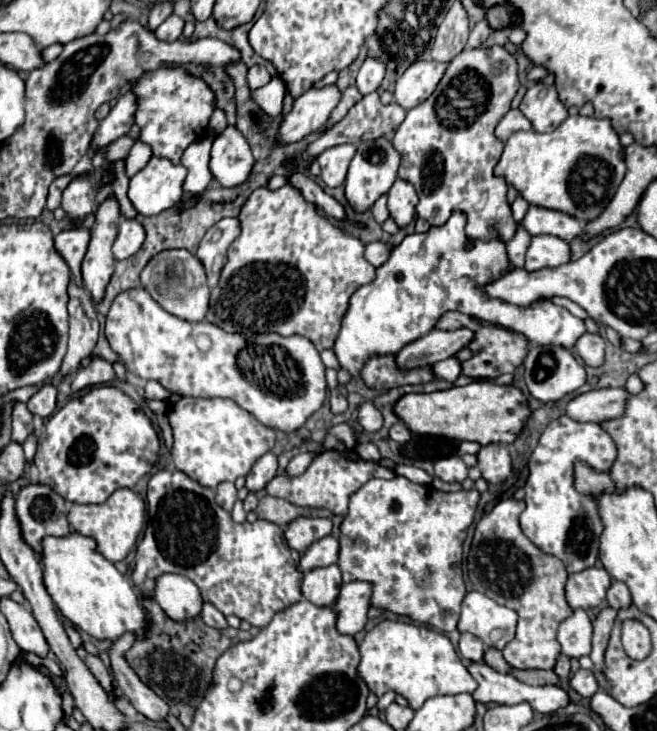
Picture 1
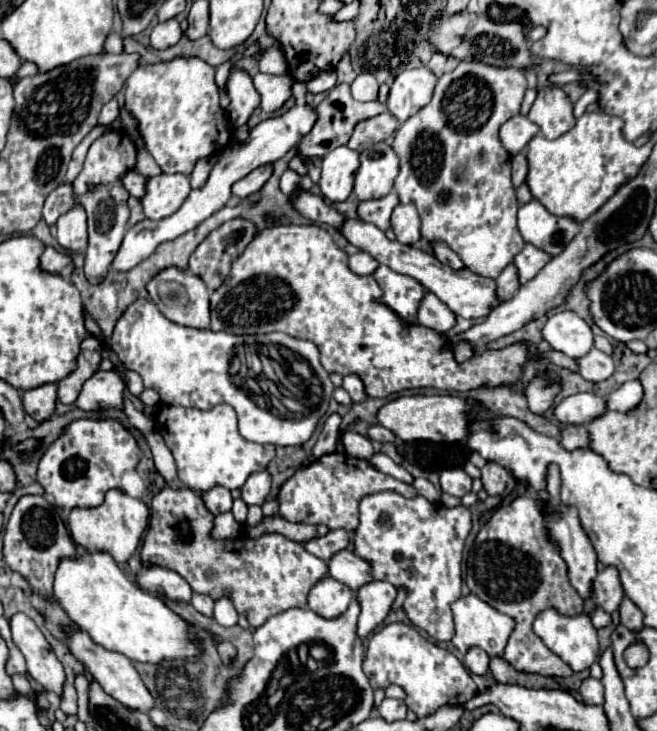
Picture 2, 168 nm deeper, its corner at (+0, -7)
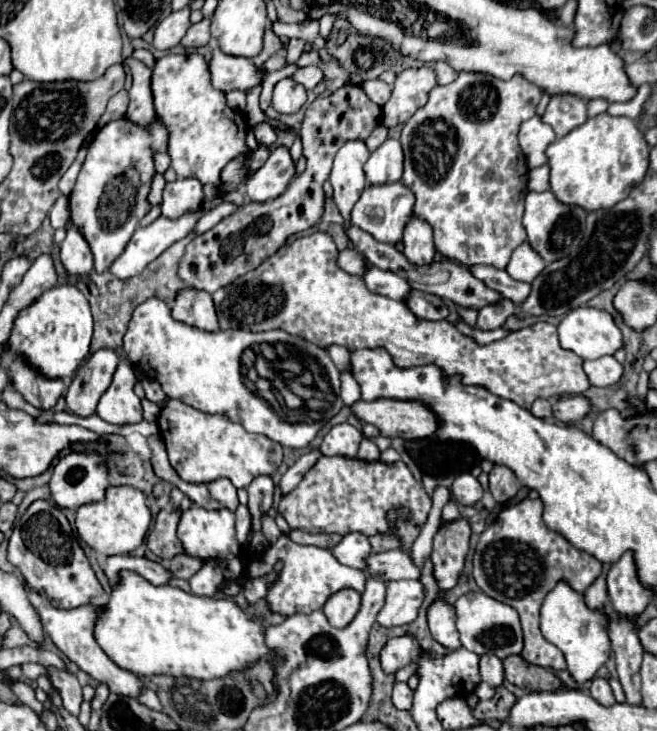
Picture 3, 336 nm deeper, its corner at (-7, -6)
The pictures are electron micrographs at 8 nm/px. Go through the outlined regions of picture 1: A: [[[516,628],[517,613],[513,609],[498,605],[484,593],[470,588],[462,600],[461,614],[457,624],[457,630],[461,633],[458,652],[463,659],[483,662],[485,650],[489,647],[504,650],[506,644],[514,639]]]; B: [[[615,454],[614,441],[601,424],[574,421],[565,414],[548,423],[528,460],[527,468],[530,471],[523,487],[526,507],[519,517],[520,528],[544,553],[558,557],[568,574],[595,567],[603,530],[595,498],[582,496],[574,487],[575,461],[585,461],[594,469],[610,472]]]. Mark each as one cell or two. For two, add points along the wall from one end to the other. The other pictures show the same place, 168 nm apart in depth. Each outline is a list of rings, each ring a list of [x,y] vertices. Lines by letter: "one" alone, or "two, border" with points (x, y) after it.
A: two, border (461, 633), (471, 632), (487, 647)
B: one

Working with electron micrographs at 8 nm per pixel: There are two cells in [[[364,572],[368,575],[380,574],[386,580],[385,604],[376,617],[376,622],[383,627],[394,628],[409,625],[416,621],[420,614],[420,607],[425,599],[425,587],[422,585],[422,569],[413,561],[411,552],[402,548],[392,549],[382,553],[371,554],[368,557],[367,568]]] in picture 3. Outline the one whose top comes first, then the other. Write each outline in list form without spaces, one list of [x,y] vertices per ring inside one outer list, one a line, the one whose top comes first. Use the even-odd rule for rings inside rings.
[[[402,548],[371,554],[364,572],[368,575],[380,574],[388,581],[420,580],[422,577],[422,569],[413,561],[411,552]]]
[[[421,580],[388,581],[385,604],[376,617],[383,627],[394,628],[416,621],[425,599],[425,587]]]

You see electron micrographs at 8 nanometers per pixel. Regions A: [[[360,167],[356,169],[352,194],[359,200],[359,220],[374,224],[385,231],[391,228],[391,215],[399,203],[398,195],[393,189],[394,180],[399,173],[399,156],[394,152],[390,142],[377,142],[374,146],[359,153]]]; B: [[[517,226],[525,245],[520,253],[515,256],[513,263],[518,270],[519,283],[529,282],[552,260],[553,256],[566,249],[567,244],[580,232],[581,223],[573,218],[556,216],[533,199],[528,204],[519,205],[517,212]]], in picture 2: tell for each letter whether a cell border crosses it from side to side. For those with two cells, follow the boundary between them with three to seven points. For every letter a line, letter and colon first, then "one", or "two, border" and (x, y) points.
A: two, border (393, 190), (382, 197), (365, 199), (359, 202)
B: two, border (525, 243), (531, 243), (552, 256)

